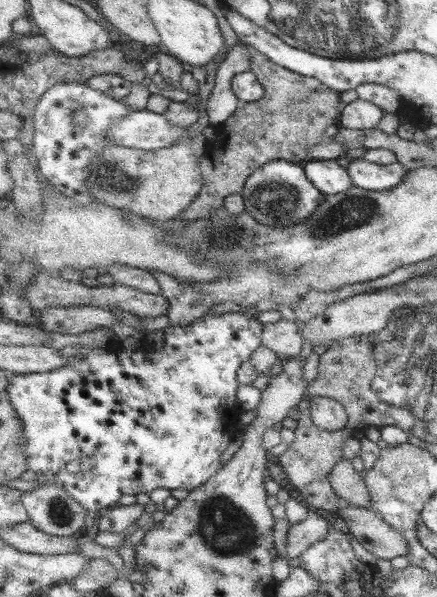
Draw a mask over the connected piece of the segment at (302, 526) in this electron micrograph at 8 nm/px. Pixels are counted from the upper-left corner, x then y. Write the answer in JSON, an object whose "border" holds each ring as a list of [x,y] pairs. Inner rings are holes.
{"border":[[[317,511],[310,512],[306,521],[291,524],[287,536],[287,551],[289,557],[302,559],[303,555],[318,542],[328,539],[331,525],[326,517]]]}

